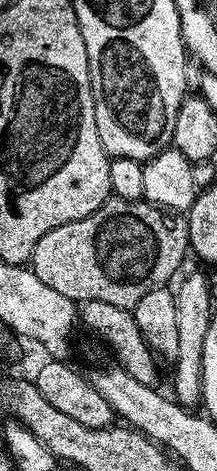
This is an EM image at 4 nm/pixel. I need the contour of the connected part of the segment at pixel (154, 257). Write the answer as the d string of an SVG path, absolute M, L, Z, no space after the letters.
M110 196L98 212L46 232L42 240L34 244L30 268L42 284L50 284L50 288L62 292L62 296L71 298L77 304L103 300L106 304L114 304L114 308L132 311L146 292L163 287L172 277L175 279L176 269L189 254L188 223L183 217L173 216L153 202L131 202Z

